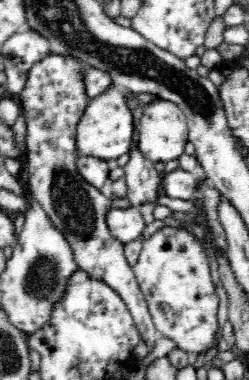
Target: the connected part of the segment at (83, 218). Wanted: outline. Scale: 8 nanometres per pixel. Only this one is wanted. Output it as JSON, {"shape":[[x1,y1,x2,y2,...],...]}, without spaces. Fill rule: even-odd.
{"shape":[[50,53,29,70,27,87,16,98,22,103,26,115,27,163,23,167,23,180,27,183,32,199,37,201,38,205,45,210,45,213,53,221,55,228,66,237,72,247,76,265,83,271,88,271,93,277,108,283,122,297,136,323,140,341,147,346,147,355,153,353,160,335,151,321,147,302,145,302,145,298,143,298,143,294,141,294,141,290,135,281,132,265,125,257,123,242,112,237,107,228,105,213,111,207,109,197,103,194,101,190,95,190,93,185,83,183,83,178,77,172,76,161,79,158,77,154,79,151,76,149,75,127,88,99,85,95,82,77,80,77,79,64,73,58]]}

